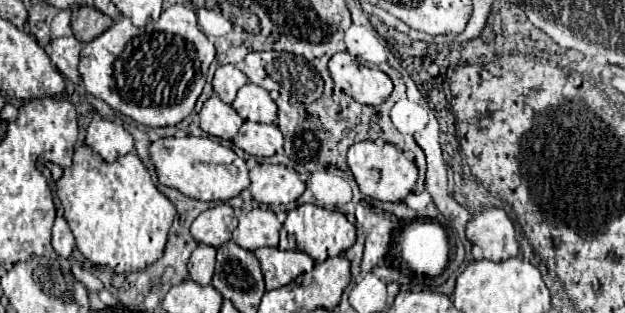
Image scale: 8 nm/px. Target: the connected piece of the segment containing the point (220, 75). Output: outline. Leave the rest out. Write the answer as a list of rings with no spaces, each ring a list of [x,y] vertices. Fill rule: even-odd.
[[[226,64],[226,66],[220,66],[214,74],[214,80],[212,80],[212,86],[214,86],[214,92],[218,94],[218,98],[226,104],[232,104],[232,100],[236,98],[236,92],[248,82],[248,76],[238,70],[234,64]]]

